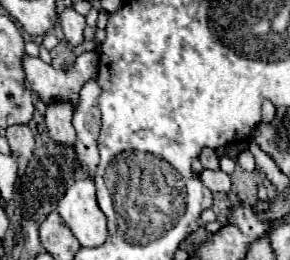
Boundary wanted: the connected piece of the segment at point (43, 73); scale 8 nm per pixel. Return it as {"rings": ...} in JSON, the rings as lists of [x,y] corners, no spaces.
{"rings":[[[94,51],[78,55],[76,63],[68,71],[58,71],[52,65],[46,65],[40,57],[24,55],[22,67],[28,85],[44,103],[54,99],[68,99],[76,103],[80,87],[98,73],[98,55]]]}

